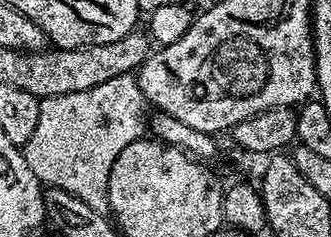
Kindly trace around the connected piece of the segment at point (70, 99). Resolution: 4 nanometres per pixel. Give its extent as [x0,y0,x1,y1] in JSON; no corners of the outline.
[24,74,148,209]

